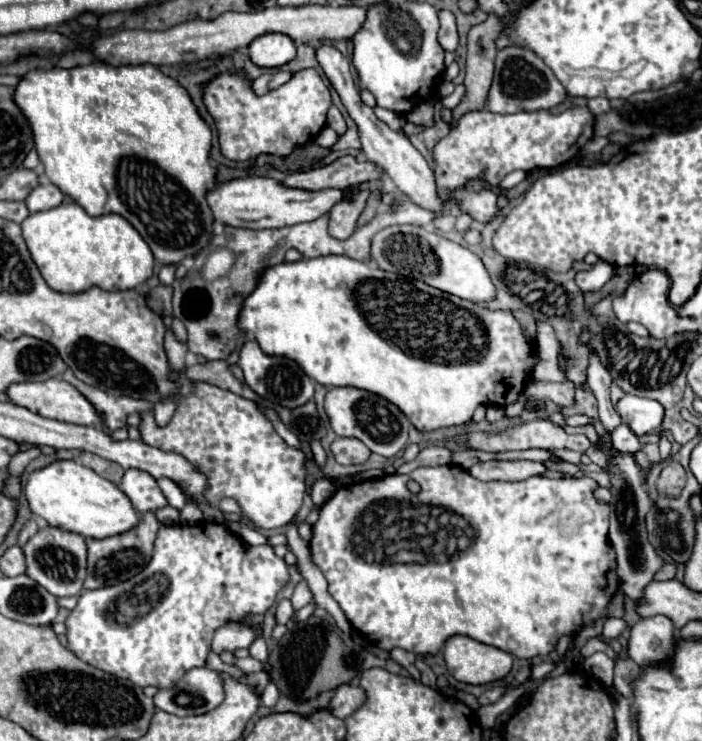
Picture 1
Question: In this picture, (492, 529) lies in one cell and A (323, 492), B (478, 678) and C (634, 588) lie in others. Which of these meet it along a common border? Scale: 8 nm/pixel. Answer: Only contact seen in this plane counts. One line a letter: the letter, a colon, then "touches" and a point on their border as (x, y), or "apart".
A: touches (328, 498)
B: touches (479, 642)
C: touches (612, 546)

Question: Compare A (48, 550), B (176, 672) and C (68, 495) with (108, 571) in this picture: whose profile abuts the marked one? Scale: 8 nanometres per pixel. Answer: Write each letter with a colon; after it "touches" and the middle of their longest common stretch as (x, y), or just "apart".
A: touches (86, 563)
B: touches (137, 573)
C: touches (116, 534)

